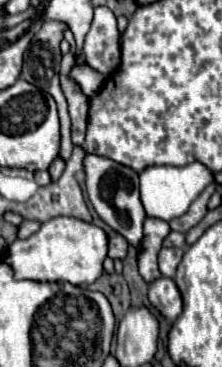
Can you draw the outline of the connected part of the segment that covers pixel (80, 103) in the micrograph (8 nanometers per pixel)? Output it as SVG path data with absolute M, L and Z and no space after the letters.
M70 48L64 56L62 56L62 68L60 68L60 86L62 92L68 100L68 110L70 110L70 118L72 118L72 140L74 144L82 144L84 142L84 134L86 134L86 118L88 118L88 98L82 94L80 86L70 78L70 70L72 70L72 62L74 62L74 50Z

